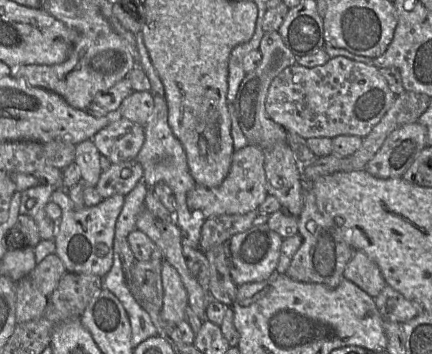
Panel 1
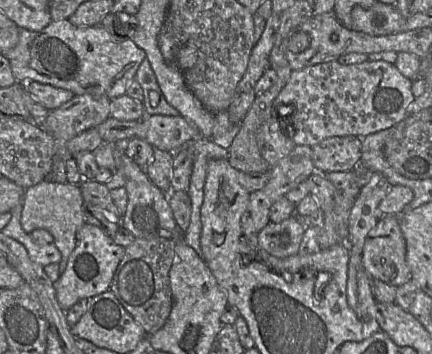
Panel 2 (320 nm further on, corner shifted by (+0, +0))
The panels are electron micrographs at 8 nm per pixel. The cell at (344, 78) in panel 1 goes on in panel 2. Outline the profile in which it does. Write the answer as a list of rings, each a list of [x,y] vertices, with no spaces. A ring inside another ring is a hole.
[[[330,61],[330,62],[323,62],[320,64],[315,64],[312,66],[305,67],[300,70],[292,71],[290,78],[286,85],[282,88],[280,93],[273,101],[271,117],[276,118],[277,112],[281,115],[283,114],[281,109],[290,108],[294,111],[294,115],[289,117],[289,121],[293,125],[295,129],[295,135],[293,138],[290,138],[294,141],[294,143],[299,145],[305,145],[309,147],[313,147],[316,144],[320,143],[326,138],[333,137],[333,136],[357,136],[358,138],[362,138],[364,136],[377,133],[379,131],[388,129],[397,123],[404,120],[407,115],[407,108],[415,99],[411,91],[413,80],[410,80],[403,76],[399,70],[395,67],[394,64],[388,63],[385,61],[365,61],[357,64],[352,65],[344,65],[339,63],[338,61]]]

